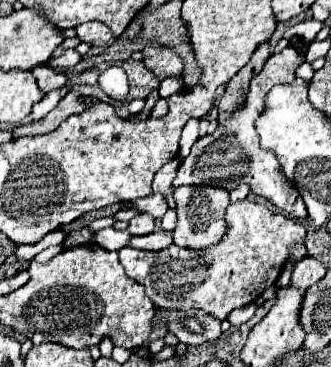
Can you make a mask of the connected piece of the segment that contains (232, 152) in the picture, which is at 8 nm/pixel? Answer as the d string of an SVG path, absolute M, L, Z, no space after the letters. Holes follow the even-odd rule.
M286 47L284 51L274 53L266 61L264 69L252 79L248 97L246 97L242 109L234 111L234 119L220 123L214 133L204 135L194 143L190 155L182 161L182 165L178 169L178 175L172 183L172 191L180 185L212 185L212 187L222 187L226 191L232 191L238 185L242 185L242 181L244 181L250 185L252 193L258 193L272 203L276 201L276 207L282 201L282 209L288 211L288 215L298 213L298 209L304 211L304 207L298 205L302 201L300 193L296 189L286 189L286 187L294 187L294 185L286 179L286 175L282 175L276 155L272 151L266 151L260 147L260 139L258 139L258 133L254 127L258 115L264 111L264 99L266 99L270 87L282 85L282 83L294 83L296 69L304 61L306 61L304 55L300 55L294 47ZM286 203L288 203L288 207L286 207Z

